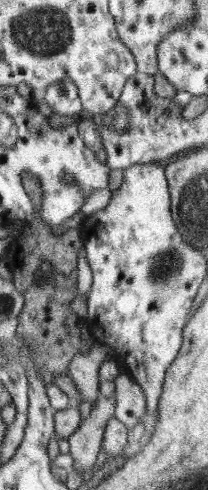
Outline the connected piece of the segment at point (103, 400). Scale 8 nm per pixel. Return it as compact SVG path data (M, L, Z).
M100 395L95 403L95 408L84 417L83 424L68 439L70 443L70 455L74 459L73 469L86 473L89 469L95 469L96 461L103 451L103 437L108 422L116 416L118 398Z

